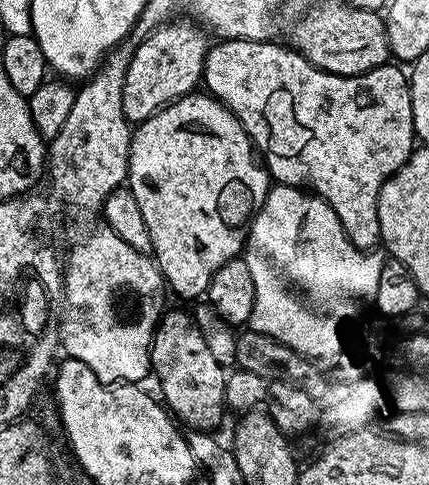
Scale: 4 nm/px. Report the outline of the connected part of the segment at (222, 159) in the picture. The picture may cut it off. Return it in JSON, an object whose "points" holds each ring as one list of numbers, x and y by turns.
{"points":[[194,90,189,95,179,98,175,102,168,104,163,110,159,110,151,118,147,118,143,123,136,125,132,129,133,137,129,147,129,174,127,177,127,187,131,194,139,202,140,213,146,223,146,230,150,232,150,242,152,244,152,255,155,257,158,268,165,278,166,285,181,298,200,299,208,293,211,286,211,278,215,278,215,270,223,266,223,262,236,260,242,255,247,239,246,225,257,215,257,211,263,206,271,187,271,177,269,169,259,159,255,151,252,136,247,134,247,130,239,122,239,118,229,109,227,104,201,90]]}

